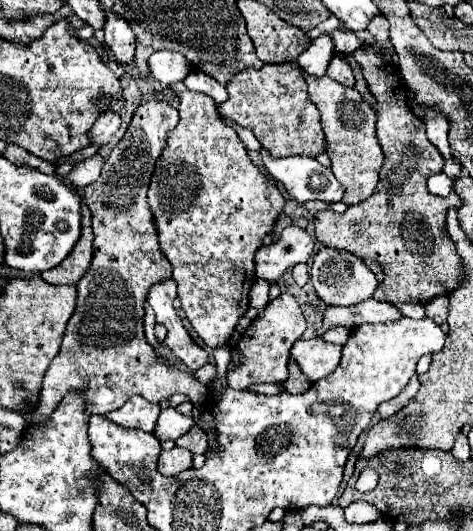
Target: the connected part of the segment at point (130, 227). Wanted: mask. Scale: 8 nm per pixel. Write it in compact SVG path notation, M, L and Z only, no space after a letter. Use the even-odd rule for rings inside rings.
M164 100L142 102L134 110L134 116L130 120L130 126L128 126L124 138L116 144L110 158L106 158L100 178L94 184L84 188L86 206L92 212L94 258L92 258L92 266L86 272L86 276L76 284L78 304L76 304L72 318L68 320L60 352L52 360L50 368L46 370L42 390L40 390L40 402L36 406L36 412L28 420L30 424L44 422L50 416L48 412L54 412L54 408L58 406L62 396L70 390L84 390L86 410L90 414L108 414L112 410L118 410L134 394L144 396L148 402L160 402L164 398L170 398L176 392L182 392L182 394L190 396L194 406L200 406L206 400L206 386L200 384L194 376L190 376L190 374L182 372L180 368L176 368L174 364L170 364L168 360L160 358L158 352L146 342L144 326L142 326L144 300L148 296L150 286L172 276L170 262L164 256L164 252L160 250L158 230L154 226L154 218L152 218L152 210L150 210L146 192L148 192L148 184L150 184L152 172L154 172L154 164L166 144L168 132L176 124L178 124L178 110L172 108L168 102L164 102Z

